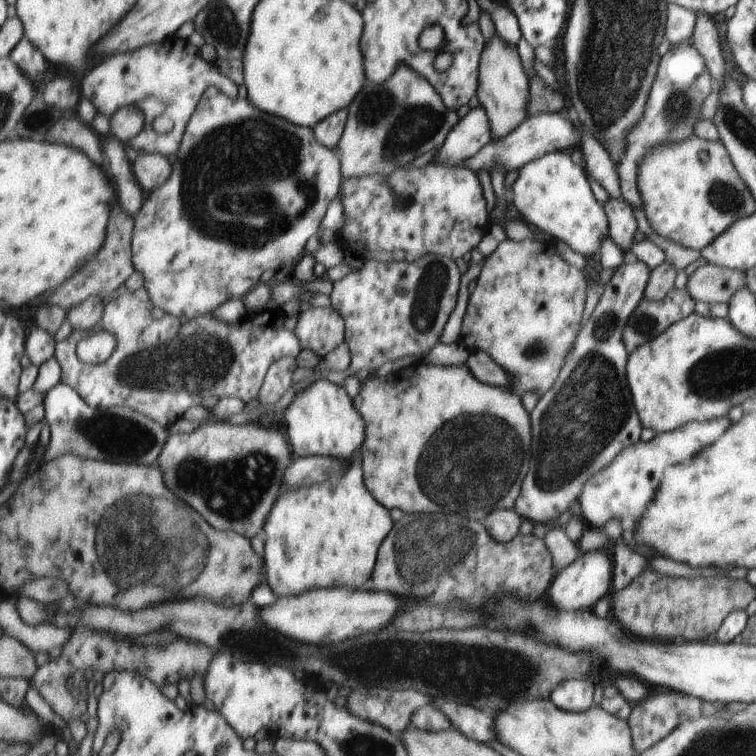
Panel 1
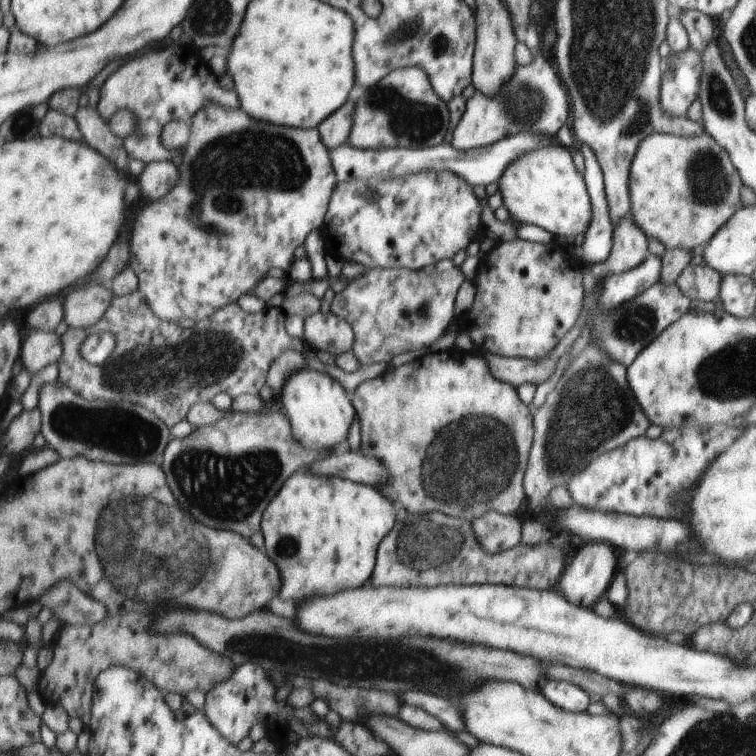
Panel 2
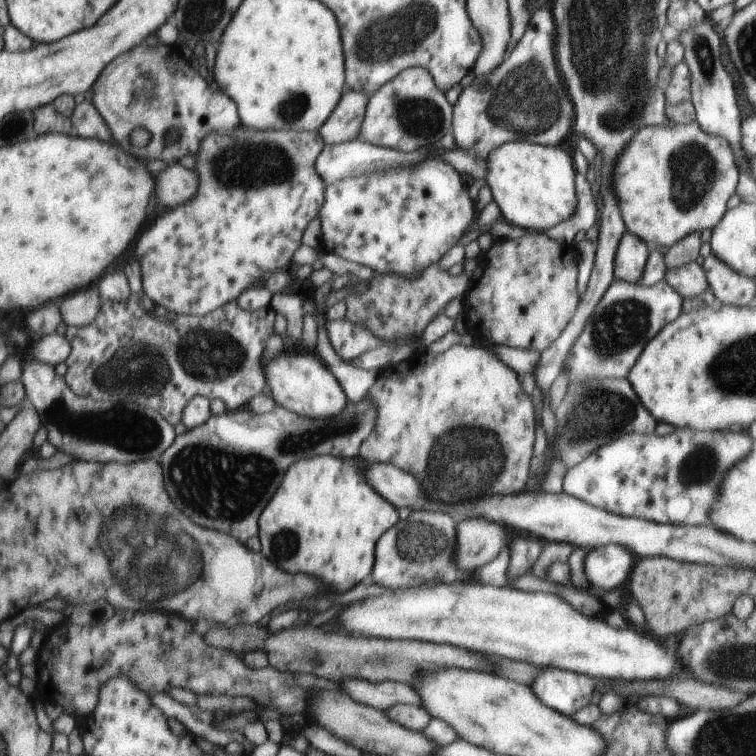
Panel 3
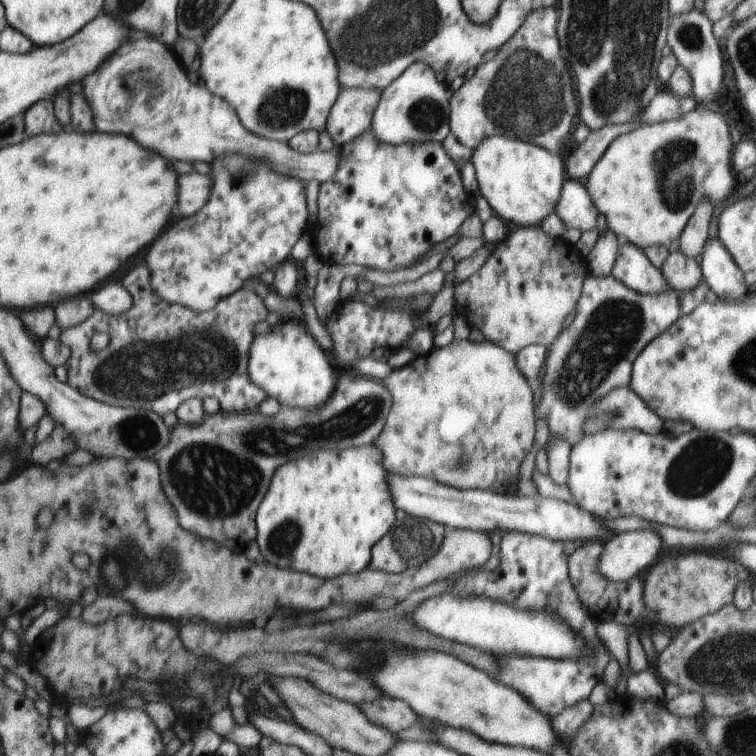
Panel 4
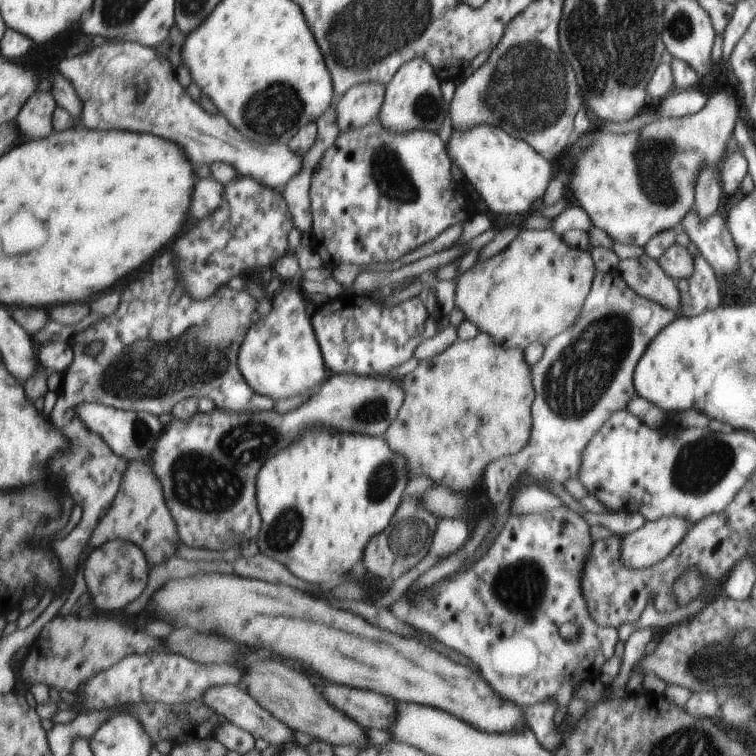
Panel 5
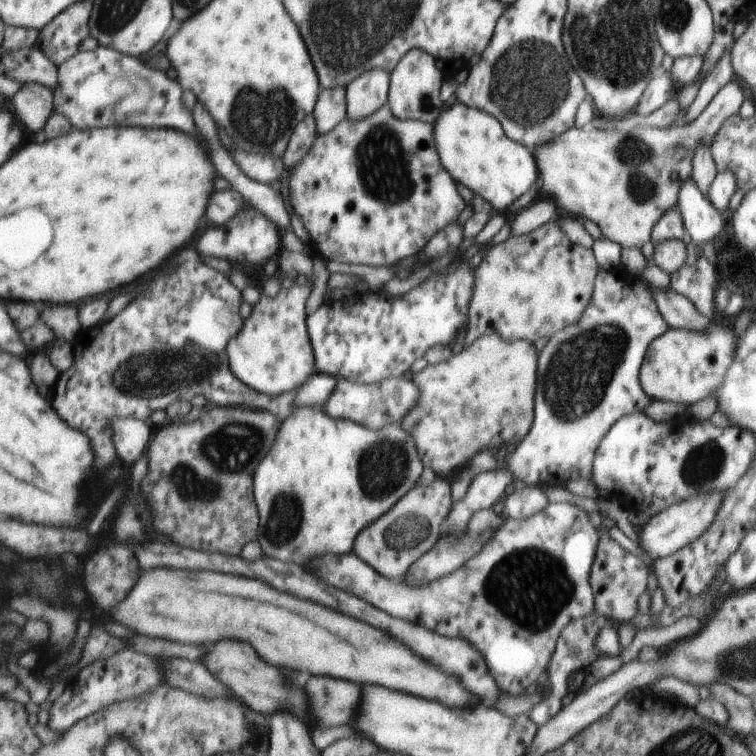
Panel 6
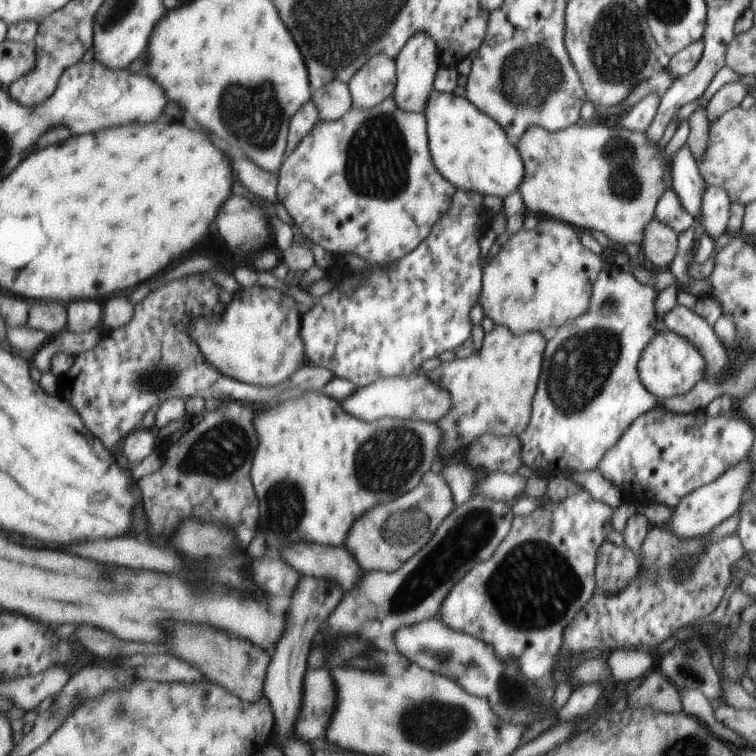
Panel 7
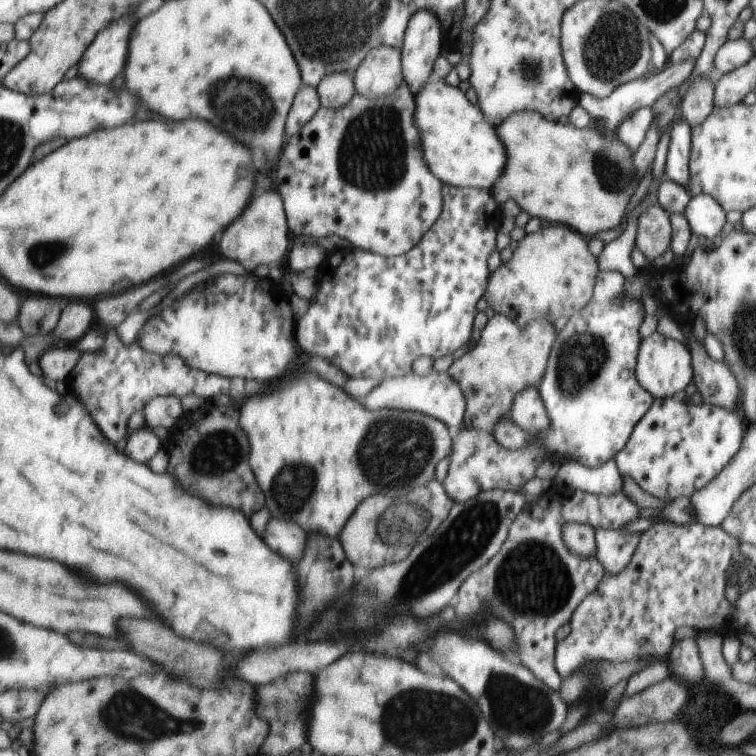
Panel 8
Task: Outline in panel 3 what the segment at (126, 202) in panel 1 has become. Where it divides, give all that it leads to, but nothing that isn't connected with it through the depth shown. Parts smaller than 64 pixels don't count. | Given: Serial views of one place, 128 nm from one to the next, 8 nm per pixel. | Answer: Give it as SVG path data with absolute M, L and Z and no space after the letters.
M94 102L80 104L74 115L73 123L75 134L100 138L100 140L112 140L112 129Z

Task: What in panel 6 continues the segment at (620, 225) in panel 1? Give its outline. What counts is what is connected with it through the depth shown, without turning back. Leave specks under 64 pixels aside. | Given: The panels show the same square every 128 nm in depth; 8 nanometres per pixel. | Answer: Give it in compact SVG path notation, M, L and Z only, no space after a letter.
M653 287L650 288L653 290L658 308L660 308L661 315L665 317L667 325L675 329L686 329L699 333L704 333L709 330L712 322L711 318L703 315L689 297L678 294L672 290L672 288L670 291L668 291L667 288L664 291L662 289L654 289Z

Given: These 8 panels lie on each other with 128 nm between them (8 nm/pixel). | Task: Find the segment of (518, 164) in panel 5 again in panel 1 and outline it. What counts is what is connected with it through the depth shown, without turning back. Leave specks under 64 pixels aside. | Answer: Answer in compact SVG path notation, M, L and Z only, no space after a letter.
M552 152L521 167L518 178L512 184L512 202L531 226L544 232L551 240L556 238L565 242L573 251L582 254L588 260L600 252L602 242L610 236L609 220L604 206L598 203L592 193L585 169L576 165L568 152Z

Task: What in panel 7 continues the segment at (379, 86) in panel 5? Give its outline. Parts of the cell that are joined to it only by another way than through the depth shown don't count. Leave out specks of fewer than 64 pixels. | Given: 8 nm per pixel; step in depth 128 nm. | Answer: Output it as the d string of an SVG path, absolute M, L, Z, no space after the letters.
M384 53L369 62L349 80L352 107L371 109L390 98L397 86L396 60Z

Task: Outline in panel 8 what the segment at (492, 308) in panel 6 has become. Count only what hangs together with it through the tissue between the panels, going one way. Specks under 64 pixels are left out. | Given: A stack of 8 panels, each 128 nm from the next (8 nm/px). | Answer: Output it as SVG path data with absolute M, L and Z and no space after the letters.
M543 224L538 232L528 233L517 243L512 259L494 272L489 280L486 298L495 313L502 313L514 319L519 325L525 325L539 320L556 320L560 316L571 317L593 298L593 288L600 274L600 264L597 257L590 252L588 238L566 225Z

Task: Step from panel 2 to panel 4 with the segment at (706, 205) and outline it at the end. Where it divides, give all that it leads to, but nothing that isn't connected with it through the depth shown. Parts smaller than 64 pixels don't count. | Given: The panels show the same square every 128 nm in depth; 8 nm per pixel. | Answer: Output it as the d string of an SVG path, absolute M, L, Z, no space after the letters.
M696 108L683 114L679 119L662 121L651 125L642 125L629 133L617 136L602 153L600 160L594 165L594 168L591 168L591 171L587 174L587 180L584 186L586 187L592 204L596 207L598 214L604 214L608 230L614 232L622 242L635 244L638 248L653 247L654 245L668 247L670 242L679 238L681 232L688 226L688 222L690 218L692 218L693 212L697 210L698 203L701 203L701 200L705 197L706 188L703 188L701 183L706 176L710 174L714 175L714 196L712 196L712 200L714 200L714 202L719 202L718 204L722 204L724 198L726 198L732 190L735 190L734 175L736 175L736 173L733 171L733 166L730 166L730 156L733 156L733 154L732 136L730 136L728 120L726 120L722 114L718 114L718 110Z

